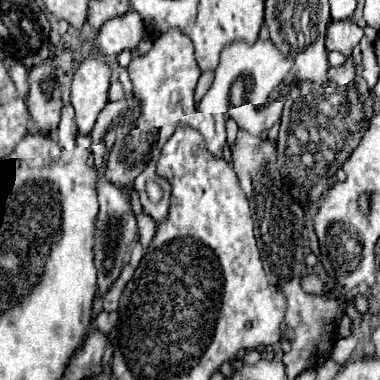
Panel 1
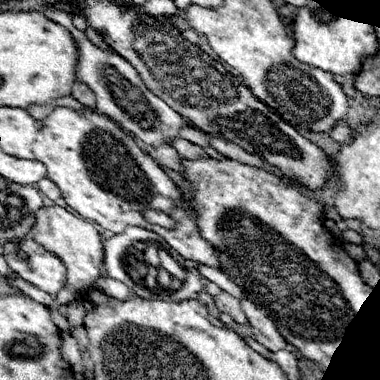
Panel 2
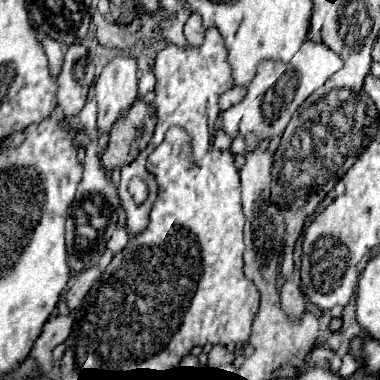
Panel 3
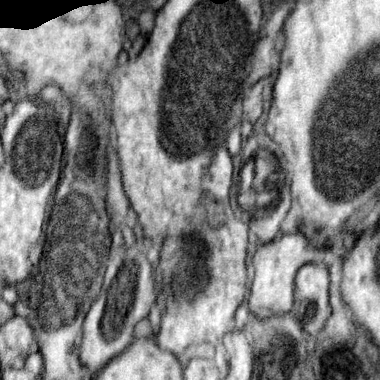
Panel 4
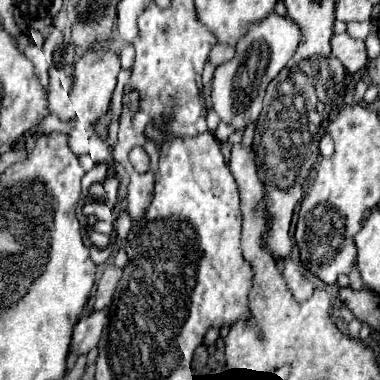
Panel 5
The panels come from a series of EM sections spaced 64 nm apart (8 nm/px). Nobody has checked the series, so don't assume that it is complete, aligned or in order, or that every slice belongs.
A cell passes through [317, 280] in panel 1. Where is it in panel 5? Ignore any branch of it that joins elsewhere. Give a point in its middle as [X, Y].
[302, 289]

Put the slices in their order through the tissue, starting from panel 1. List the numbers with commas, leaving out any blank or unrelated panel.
1, 3, 5, 4, 2

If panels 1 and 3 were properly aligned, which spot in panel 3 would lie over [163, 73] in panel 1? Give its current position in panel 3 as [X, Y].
[192, 80]

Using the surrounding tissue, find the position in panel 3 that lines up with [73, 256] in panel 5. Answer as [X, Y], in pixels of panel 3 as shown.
[58, 250]

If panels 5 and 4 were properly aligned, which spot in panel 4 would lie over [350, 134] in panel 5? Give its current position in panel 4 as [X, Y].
[15, 253]

